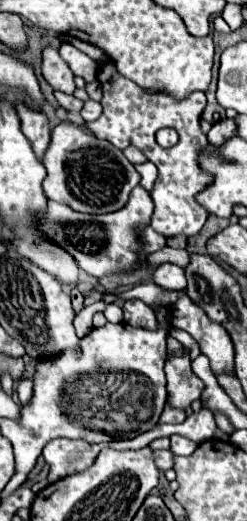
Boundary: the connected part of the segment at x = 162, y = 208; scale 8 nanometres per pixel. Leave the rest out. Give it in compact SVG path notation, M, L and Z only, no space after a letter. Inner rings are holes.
M105 62L99 66L97 74L103 88L103 114L99 120L89 122L89 130L101 138L109 140L117 148L135 146L139 148L149 162L153 162L159 170L155 186L151 190L151 198L155 202L155 212L151 218L151 228L165 238L169 236L195 236L203 228L207 220L207 210L195 202L195 194L211 182L209 174L203 174L197 166L197 154L207 146L207 136L201 132L201 114L205 110L205 92L195 92L183 102L171 100L161 92L147 92L139 88L135 82L125 82L123 76L117 74L113 62ZM171 126L179 132L179 142L173 148L161 148L155 142L155 132L159 128Z

